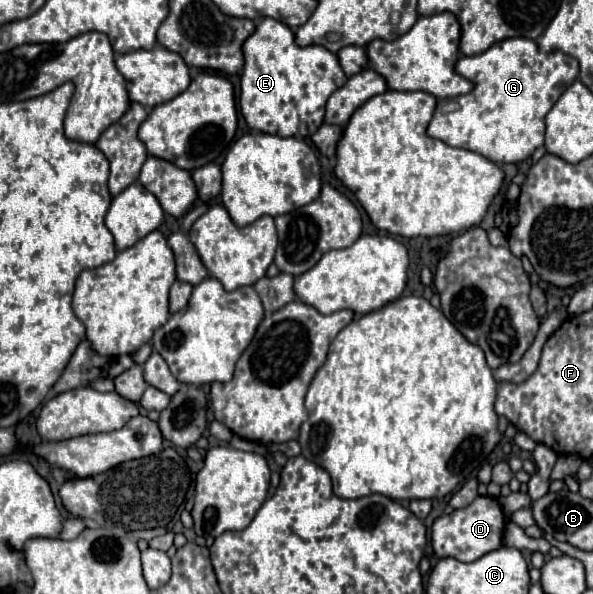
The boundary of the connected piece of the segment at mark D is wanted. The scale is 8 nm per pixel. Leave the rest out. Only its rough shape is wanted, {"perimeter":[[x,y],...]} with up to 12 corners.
{"perimeter":[[498,498],[434,520],[438,558],[474,562],[502,548],[506,516]]}

